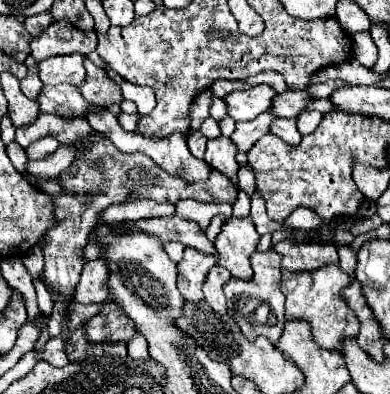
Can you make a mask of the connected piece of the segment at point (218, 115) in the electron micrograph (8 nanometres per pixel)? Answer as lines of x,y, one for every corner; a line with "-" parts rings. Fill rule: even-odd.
213,97
213,103
211,103
211,117
221,121
223,117
227,117
227,103
223,99
217,99

